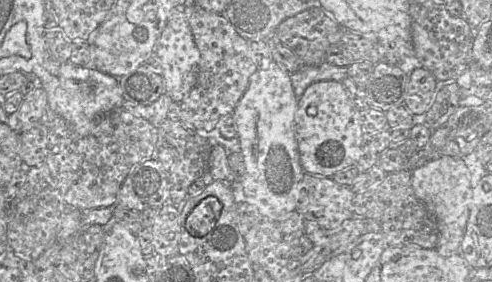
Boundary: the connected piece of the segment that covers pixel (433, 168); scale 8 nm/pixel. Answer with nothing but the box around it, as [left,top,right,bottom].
[411,156,473,256]

